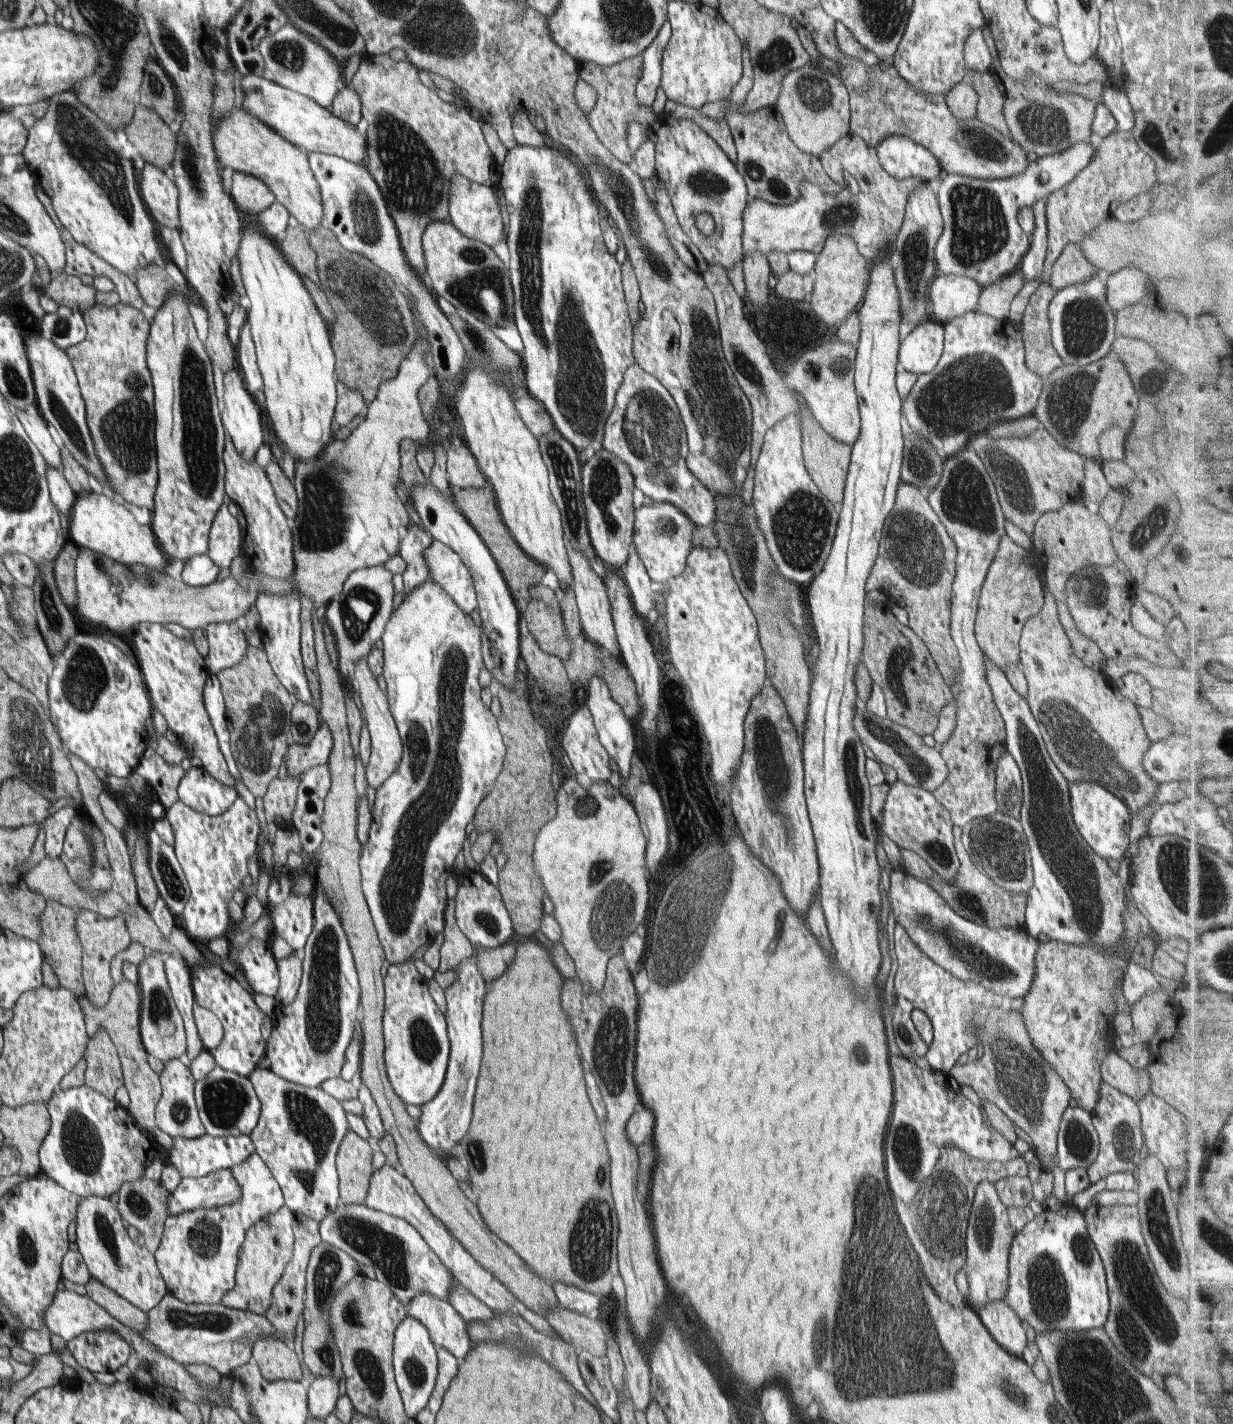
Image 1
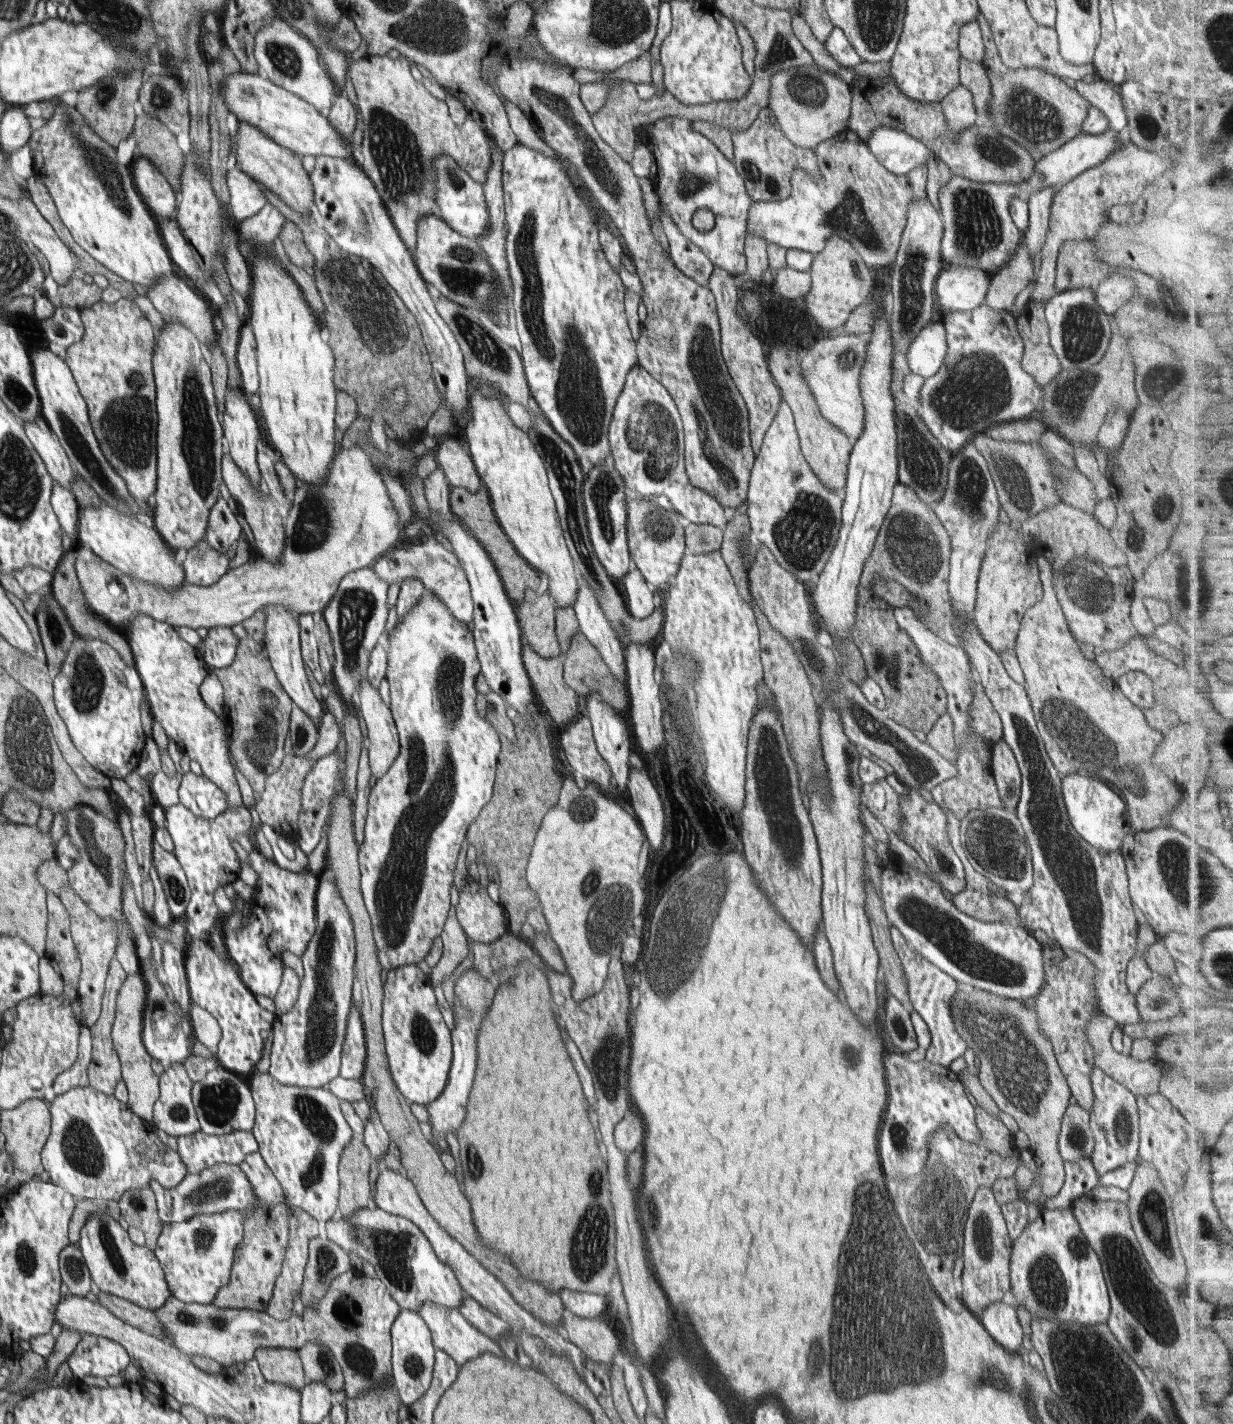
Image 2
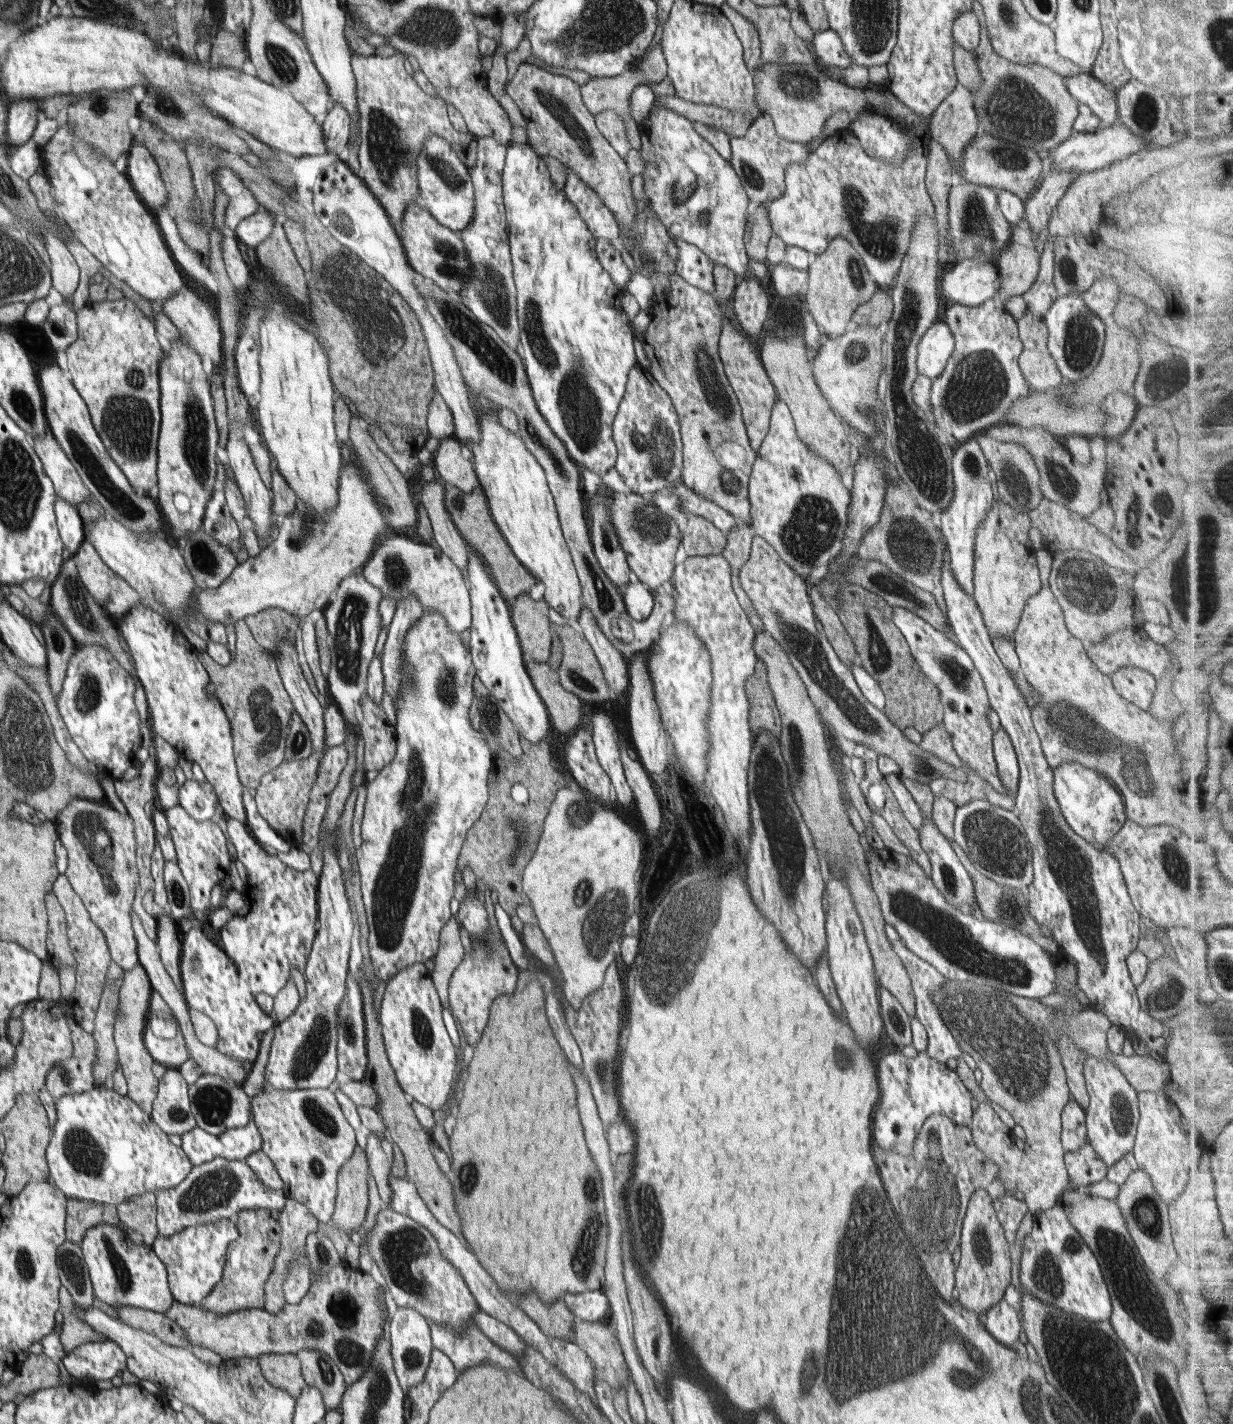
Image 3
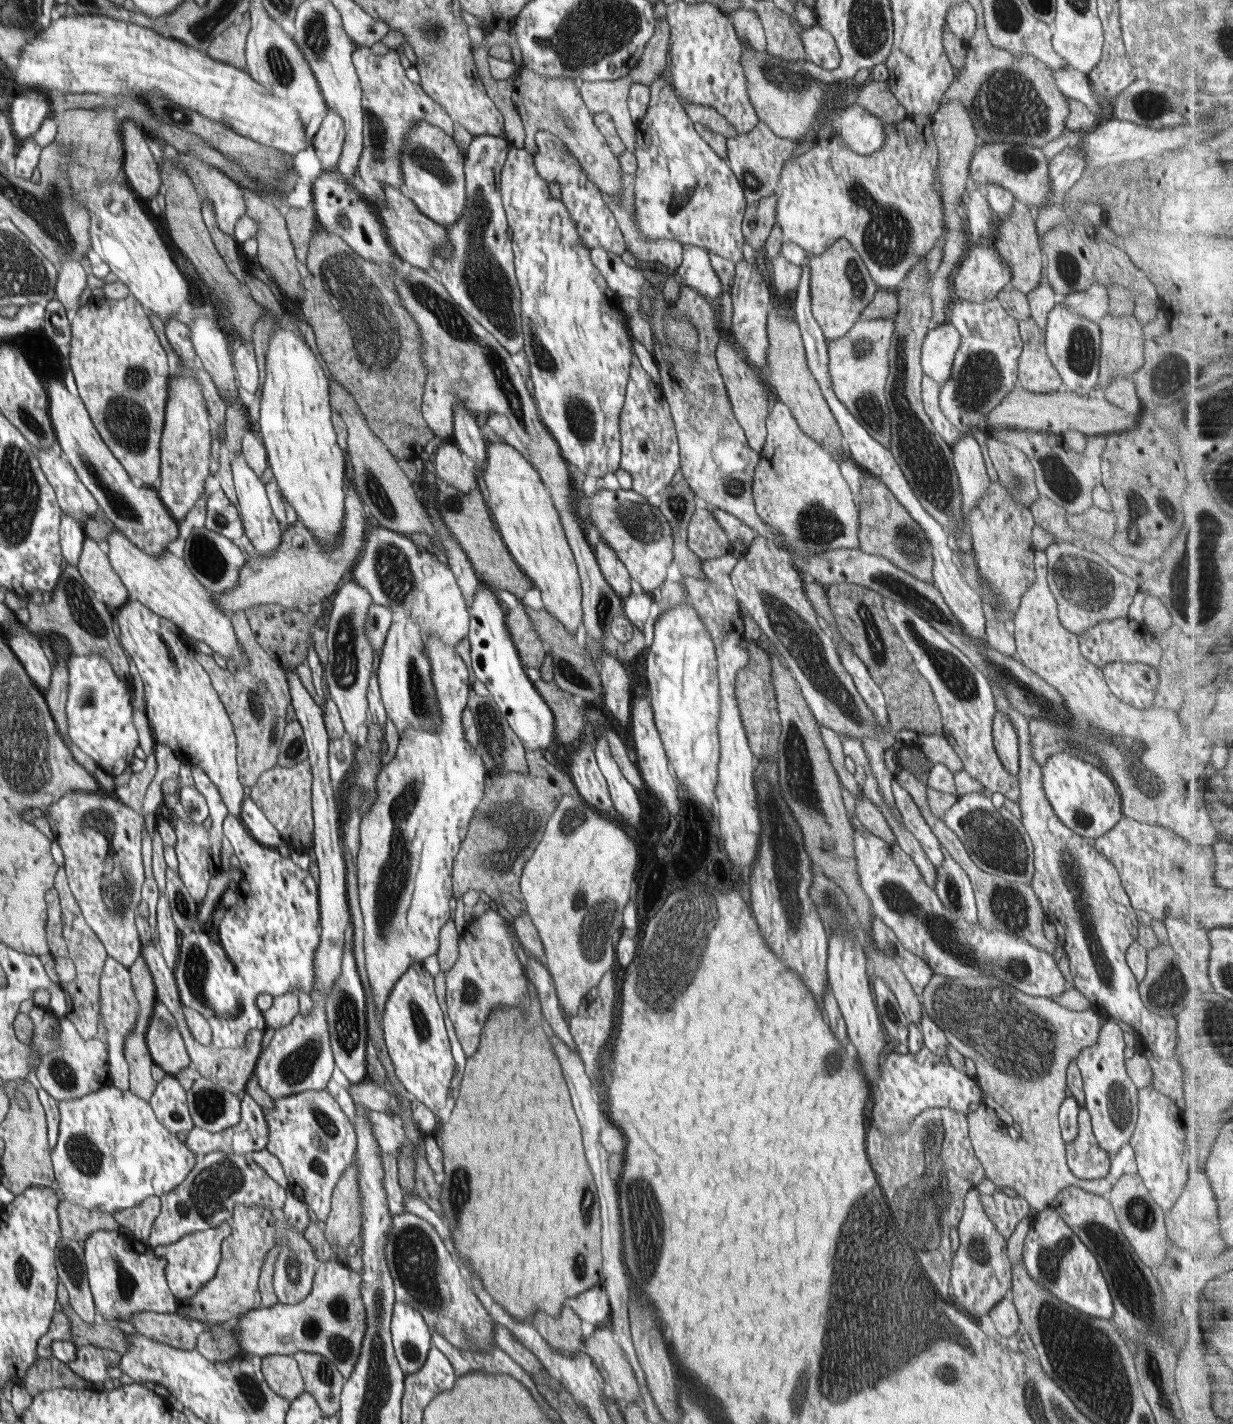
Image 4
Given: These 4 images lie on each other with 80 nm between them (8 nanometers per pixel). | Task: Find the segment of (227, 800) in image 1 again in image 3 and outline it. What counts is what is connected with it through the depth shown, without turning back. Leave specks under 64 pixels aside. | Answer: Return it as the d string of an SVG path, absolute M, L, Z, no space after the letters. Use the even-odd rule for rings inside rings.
M193 778L186 779L184 784L179 788L179 804L198 821L207 821L218 813L220 800L212 783L209 783L207 780L198 782Z

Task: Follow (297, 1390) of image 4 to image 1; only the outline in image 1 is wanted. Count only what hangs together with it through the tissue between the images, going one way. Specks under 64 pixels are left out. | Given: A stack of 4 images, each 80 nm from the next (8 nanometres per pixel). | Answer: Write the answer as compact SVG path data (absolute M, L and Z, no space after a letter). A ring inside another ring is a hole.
M262 1337L254 1343L252 1360L270 1381L303 1380L302 1367L294 1348L280 1337Z

